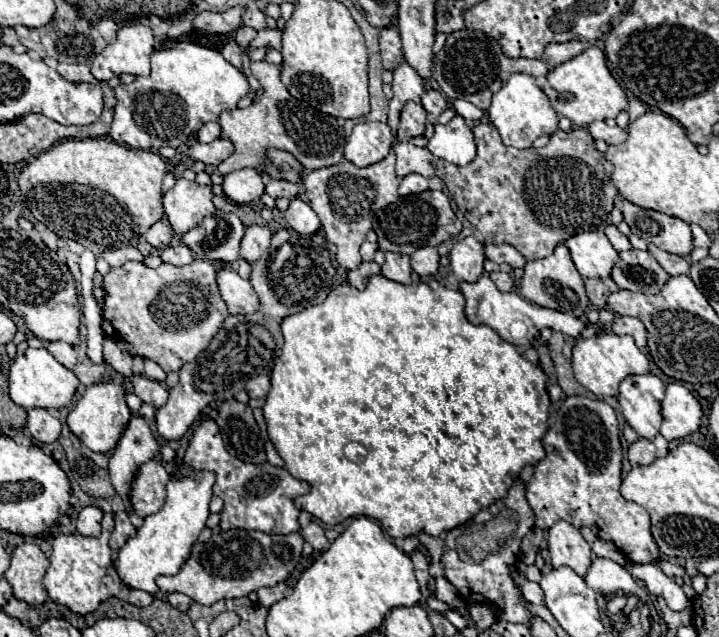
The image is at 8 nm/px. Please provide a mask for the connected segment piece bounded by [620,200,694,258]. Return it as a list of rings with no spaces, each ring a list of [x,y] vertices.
[[[622,200],[620,206],[624,220],[628,222],[630,230],[636,236],[682,258],[688,258],[692,254],[694,246],[692,246],[690,224],[674,216],[666,216],[654,210],[644,210],[626,200]]]

